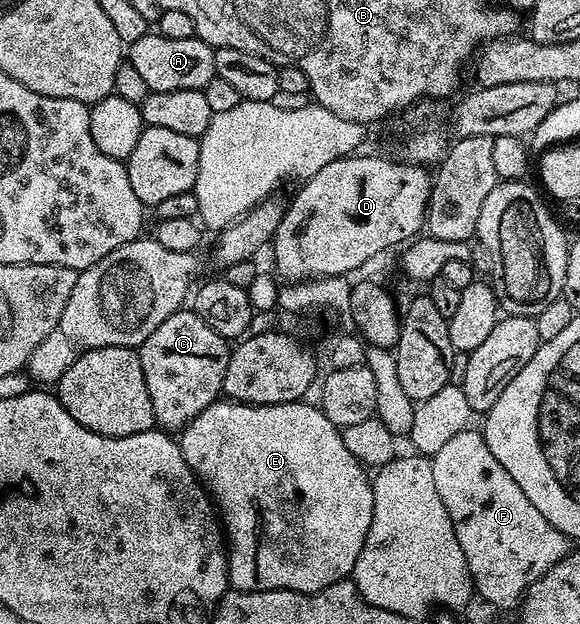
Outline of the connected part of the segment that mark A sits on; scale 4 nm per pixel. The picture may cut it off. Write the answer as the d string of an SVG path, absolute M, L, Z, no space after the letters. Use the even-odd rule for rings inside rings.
M149 30L138 42L127 45L126 60L138 70L149 92L166 90L203 90L216 75L215 48L199 36L166 38L158 30Z

